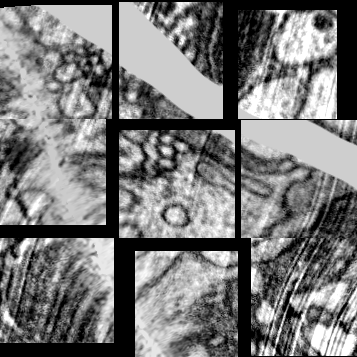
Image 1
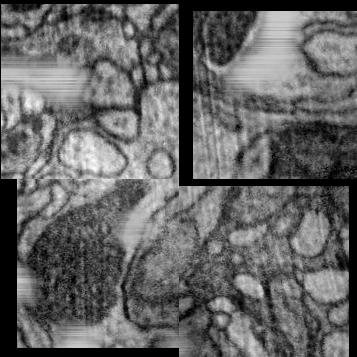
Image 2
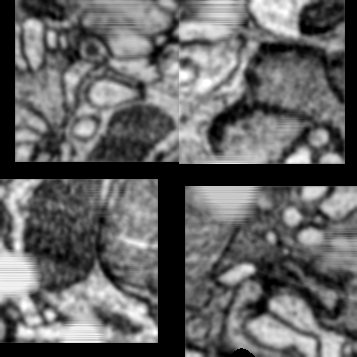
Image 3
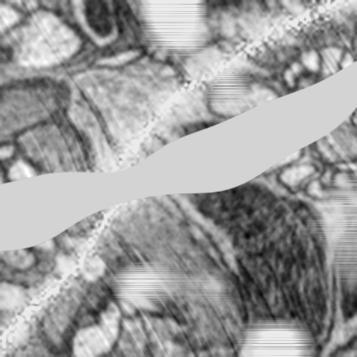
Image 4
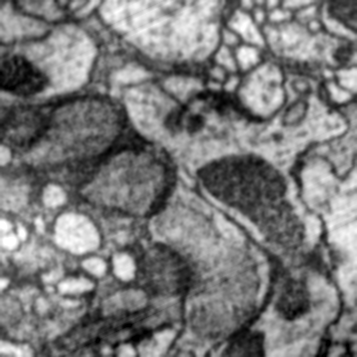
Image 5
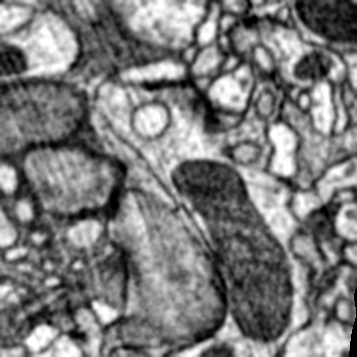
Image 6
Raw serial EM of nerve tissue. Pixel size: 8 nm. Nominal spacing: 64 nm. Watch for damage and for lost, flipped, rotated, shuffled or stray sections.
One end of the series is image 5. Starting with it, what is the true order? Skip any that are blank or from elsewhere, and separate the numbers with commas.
5, 6, 3, 4, 2, 1

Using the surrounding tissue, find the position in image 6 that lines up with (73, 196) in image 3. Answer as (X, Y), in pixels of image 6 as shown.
(242, 250)

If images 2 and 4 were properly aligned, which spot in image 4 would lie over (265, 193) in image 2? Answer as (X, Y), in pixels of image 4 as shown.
(44, 145)

